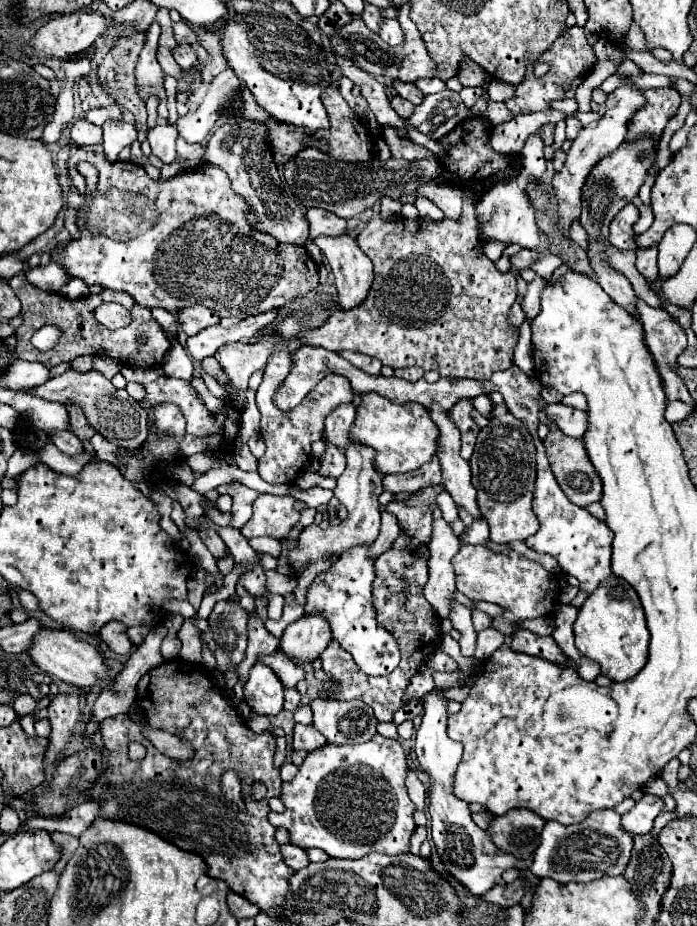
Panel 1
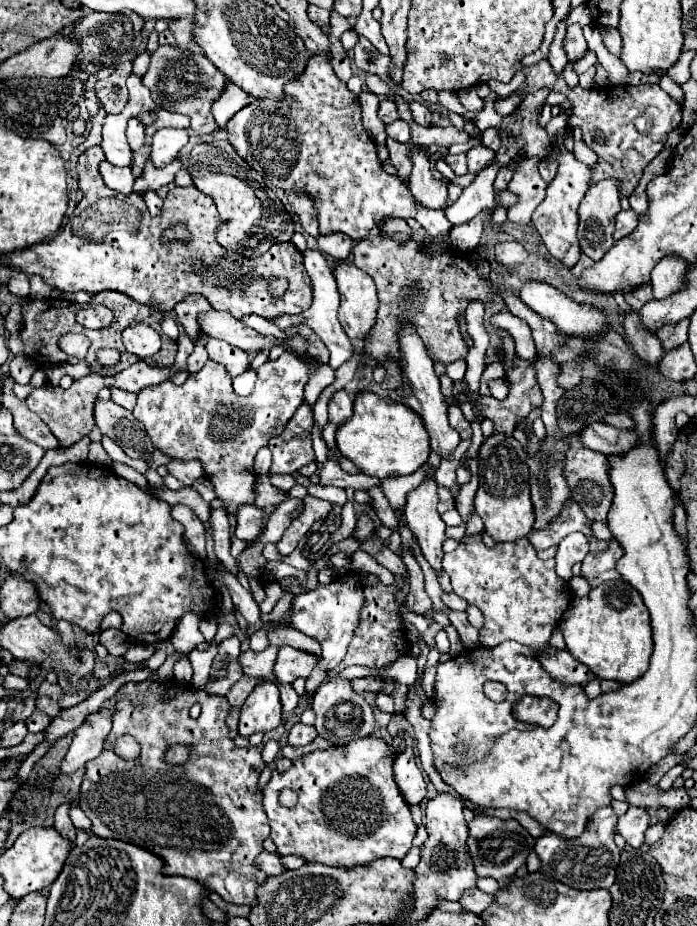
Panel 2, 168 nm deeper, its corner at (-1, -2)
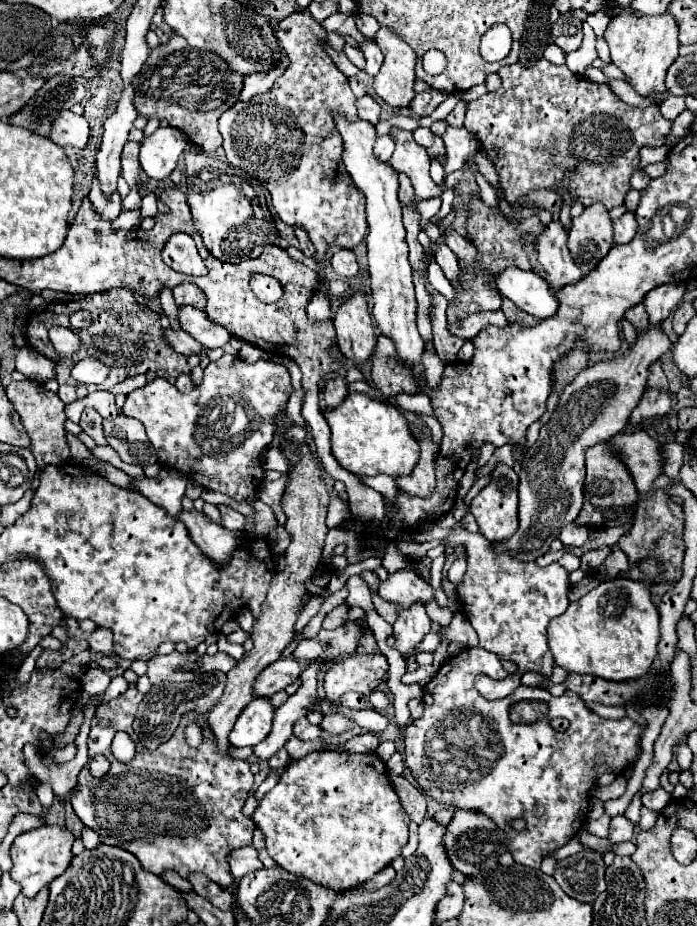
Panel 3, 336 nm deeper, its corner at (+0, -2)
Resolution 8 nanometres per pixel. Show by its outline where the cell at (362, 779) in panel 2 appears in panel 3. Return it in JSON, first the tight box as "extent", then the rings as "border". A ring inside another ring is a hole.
{"extent":[254,750,410,892],"border":[[[322,750],[292,762],[254,812],[254,822],[266,836],[270,858],[286,872],[322,884],[334,892],[346,892],[370,880],[400,854],[400,848],[408,840],[410,818],[386,778],[388,770],[376,754]]]}

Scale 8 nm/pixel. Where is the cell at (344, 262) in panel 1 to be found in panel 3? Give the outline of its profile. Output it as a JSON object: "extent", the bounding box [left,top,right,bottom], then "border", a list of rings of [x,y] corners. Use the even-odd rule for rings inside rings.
{"extent":[334,292,376,366],"border":[[[354,292],[340,304],[334,316],[334,328],[340,352],[356,366],[364,364],[374,354],[376,334],[364,292]]]}

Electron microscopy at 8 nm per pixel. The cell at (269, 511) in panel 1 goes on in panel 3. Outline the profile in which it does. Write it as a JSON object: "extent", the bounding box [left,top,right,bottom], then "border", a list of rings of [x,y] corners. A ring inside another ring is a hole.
{"extent":[218,504,246,532],"border":[[[220,504],[218,510],[220,510],[220,516],[222,516],[222,526],[224,526],[224,528],[234,530],[234,532],[242,532],[242,530],[244,530],[246,518],[244,518],[238,510],[234,510],[234,508],[230,508],[230,506],[224,506],[224,504]]]}

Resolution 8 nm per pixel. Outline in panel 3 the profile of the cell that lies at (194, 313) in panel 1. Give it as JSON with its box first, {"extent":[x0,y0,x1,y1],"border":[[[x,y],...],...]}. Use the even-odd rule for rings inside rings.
{"extent":[172,282,206,310],"border":[[[188,282],[178,284],[178,286],[174,286],[172,292],[174,292],[174,300],[176,300],[178,306],[190,304],[190,306],[194,306],[198,310],[204,310],[204,306],[206,306],[204,292],[198,286],[194,286],[194,284],[188,284]]]}

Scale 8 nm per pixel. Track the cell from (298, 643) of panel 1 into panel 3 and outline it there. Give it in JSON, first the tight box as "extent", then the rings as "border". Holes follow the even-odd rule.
{"extent":[254,658,300,698],"border":[[[280,658],[268,668],[264,668],[254,682],[254,696],[270,698],[274,692],[284,690],[300,676],[300,664],[290,658]]]}

